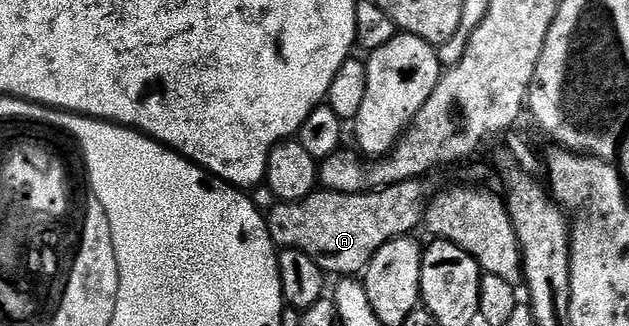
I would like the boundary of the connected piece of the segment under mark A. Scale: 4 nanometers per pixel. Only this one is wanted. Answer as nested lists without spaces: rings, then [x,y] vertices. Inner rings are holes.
[[[410,178],[398,182],[395,186],[371,188],[361,194],[342,194],[336,190],[324,189],[322,192],[311,194],[301,202],[274,203],[271,214],[266,215],[267,227],[276,247],[289,250],[300,250],[315,259],[315,262],[328,275],[359,276],[373,260],[373,256],[389,240],[410,235],[424,225],[429,193],[426,181]]]

